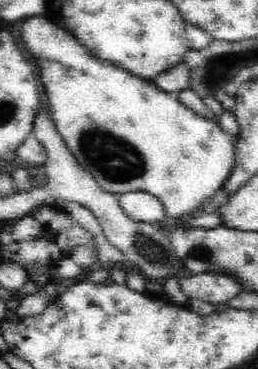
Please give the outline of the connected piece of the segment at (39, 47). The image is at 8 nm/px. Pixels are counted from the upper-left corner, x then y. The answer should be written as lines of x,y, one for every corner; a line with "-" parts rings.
32,16
32,18
28,18
28,20
22,24
22,28
20,28
20,36
22,36
23,43
26,44
25,50
28,50
28,52
36,58
36,62
38,62
40,80
42,80
42,84
44,84
44,88
46,89
49,107
48,112
52,121
54,121
57,131
62,136
66,146
68,146
70,153
80,163
80,166
92,174
96,182
98,182
106,192
112,192
116,195
134,191
149,192
162,201
167,218
180,218
183,215
198,210
198,208
200,208
208,198
214,196
228,180
235,164
236,138
224,132
218,123
212,122
210,118
198,116
196,112
193,112
190,108
180,103
179,100
176,99
176,96
171,98
169,94
160,90
152,80
135,76
132,72
120,67
120,65
116,63
112,63
112,61
104,61
104,59
92,55
92,53
76,39
72,31
68,31
68,29
58,26
58,24
52,24
52,22
50,22
48,18
44,18
44,16

